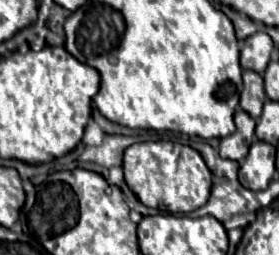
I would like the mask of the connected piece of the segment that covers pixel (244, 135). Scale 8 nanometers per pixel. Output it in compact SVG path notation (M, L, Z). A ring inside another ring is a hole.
M239 108L235 112L235 126L237 126L237 130L231 136L221 140L219 154L223 158L241 162L247 156L251 142L255 140L255 120L245 110Z

